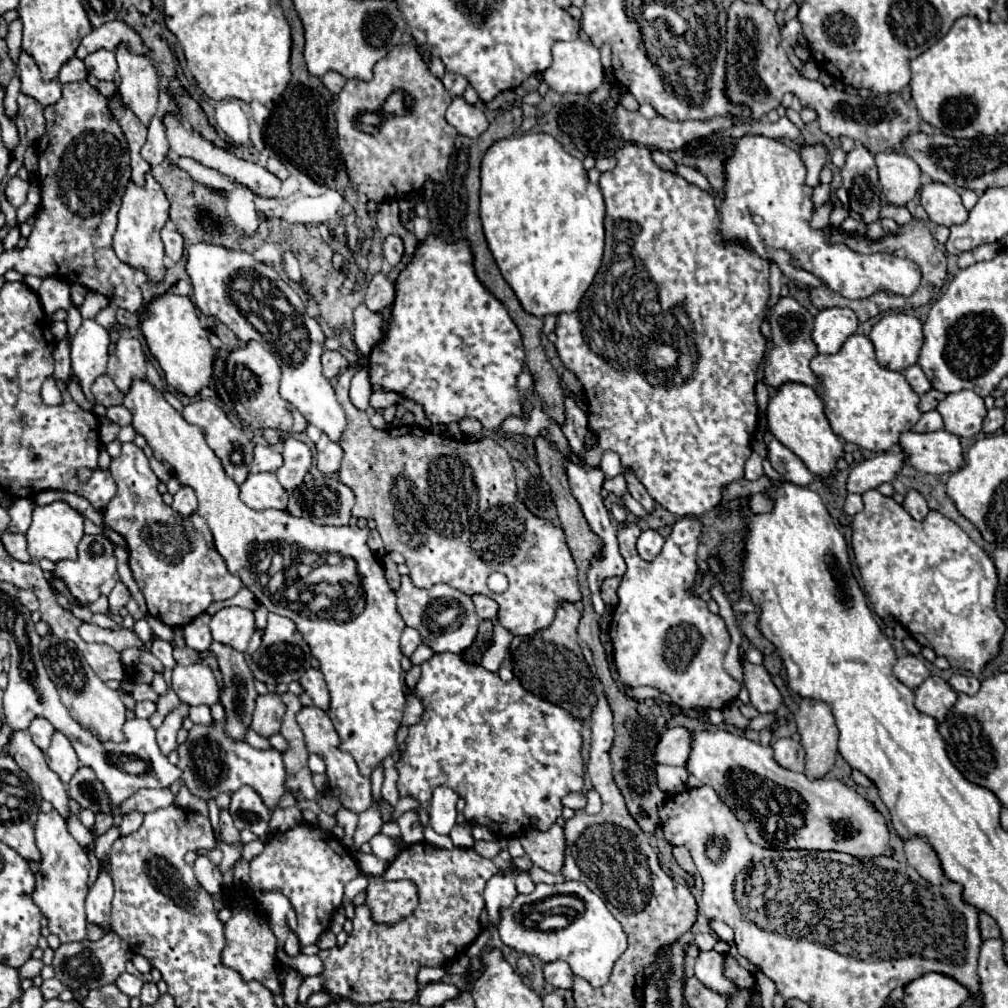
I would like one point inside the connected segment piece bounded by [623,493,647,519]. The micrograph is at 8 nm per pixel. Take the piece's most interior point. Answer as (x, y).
(631, 505)

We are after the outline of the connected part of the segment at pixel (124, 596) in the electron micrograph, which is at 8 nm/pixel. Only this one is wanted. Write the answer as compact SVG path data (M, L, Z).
M117 581L107 599L109 599L109 611L111 611L113 615L117 615L119 609L125 607L125 603L129 601L129 589L127 589L121 581Z

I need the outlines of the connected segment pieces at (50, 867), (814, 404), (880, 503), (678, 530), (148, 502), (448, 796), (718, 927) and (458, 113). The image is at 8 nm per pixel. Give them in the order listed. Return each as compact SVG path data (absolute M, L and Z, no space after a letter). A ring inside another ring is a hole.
M53 809L49 813L39 813L35 823L35 845L41 853L39 871L35 873L35 891L33 901L41 909L43 917L49 921L49 931L61 941L83 941L87 929L85 915L85 895L89 881L89 857L83 847L69 835L65 819Z
M783 383L775 389L775 393L769 397L767 405L767 423L769 431L785 445L789 447L811 473L817 477L831 477L835 471L837 457L843 455L843 441L833 435L829 421L825 419L825 409L815 393L813 387L803 383ZM797 413L797 415L795 415Z
M877 489L863 493L863 505L863 511L851 521L851 547L875 613L881 619L887 615L895 617L921 647L931 647L935 655L945 657L953 669L979 675L985 665L999 655L1005 635L1005 623L995 611L997 569L991 557L939 511L929 511L923 521L915 521L897 501L881 495Z
M679 519L661 555L653 561L641 559L635 549L635 541L641 533L637 525L627 523L619 529L619 553L627 563L627 571L617 587L619 601L613 609L609 637L619 685L633 689L643 685L657 687L681 709L723 709L737 697L741 683L723 669L731 641L723 619L709 613L707 603L689 591L689 587L695 585L695 557L701 529L703 523L699 519Z
M123 443L109 471L117 483L117 495L105 507L103 521L109 529L125 537L133 579L153 617L171 627L183 627L213 601L225 601L243 587L243 581L225 569L225 561L213 545L213 535L205 519L197 513L181 517L163 503L157 491L159 479L151 471L143 449L135 443Z
M437 787L433 791L433 797L429 801L429 817L431 817L429 825L439 835L447 835L451 831L451 827L455 825L457 799L459 799L459 795L449 787Z
M712 920L710 925L719 939L727 942L730 946L735 945L733 930L728 925L718 920Z
M455 97L453 103L449 105L445 119L451 127L457 129L459 135L463 137L479 137L487 129L487 119L485 113L477 105L469 105L463 97Z

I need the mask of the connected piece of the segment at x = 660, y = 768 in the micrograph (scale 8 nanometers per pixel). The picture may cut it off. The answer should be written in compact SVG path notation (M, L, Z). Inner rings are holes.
M657 765L657 785L661 791L671 793L675 787L687 783L687 769L685 767L669 767L669 765Z

